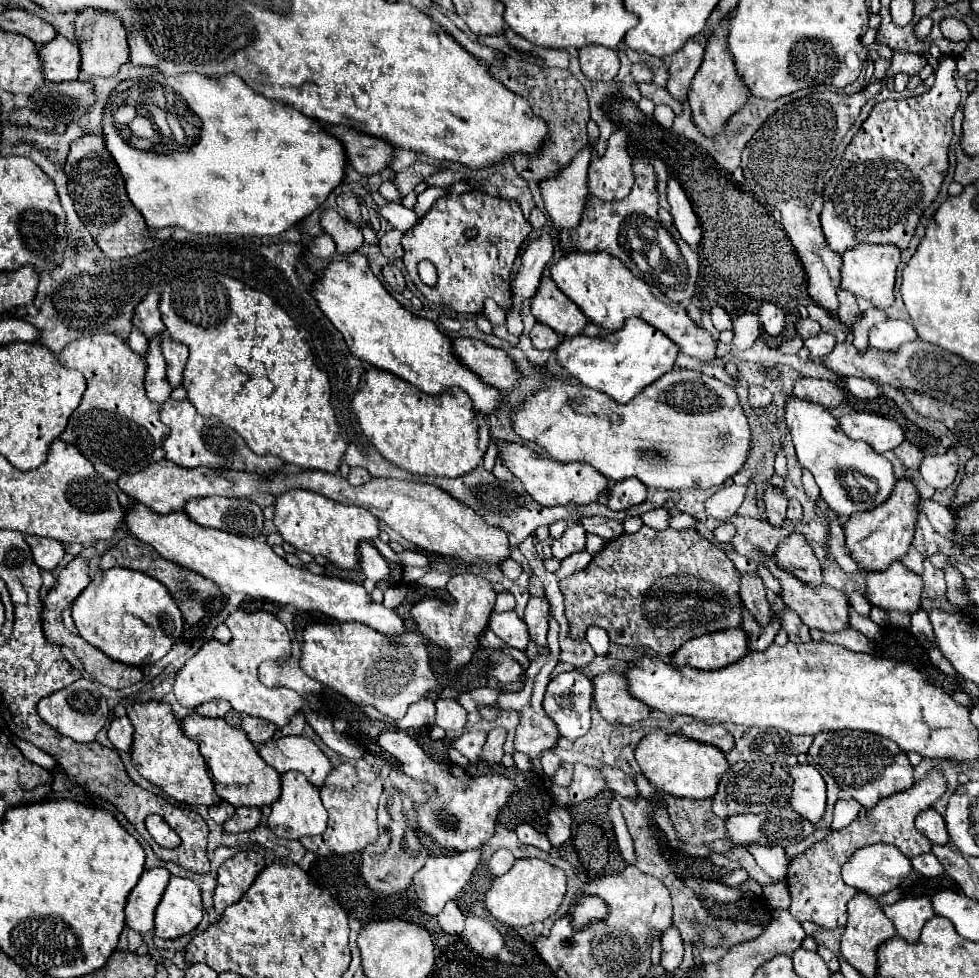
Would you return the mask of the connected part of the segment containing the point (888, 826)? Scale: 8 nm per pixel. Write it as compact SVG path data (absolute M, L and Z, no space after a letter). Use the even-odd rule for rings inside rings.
M931 770L925 778L915 782L909 790L903 790L885 800L879 800L873 810L861 810L859 816L847 828L833 832L833 836L829 836L825 844L813 844L803 854L799 854L795 860L791 860L789 874L787 874L787 886L791 892L789 912L799 922L809 920L821 928L841 928L847 922L847 902L857 894L855 888L847 886L841 880L841 866L849 860L849 856L855 850L875 844L875 842L893 844L907 858L931 850L929 840L925 840L925 836L921 836L915 830L913 820L919 812L929 810L943 796L945 790L947 790L947 780L943 772Z

